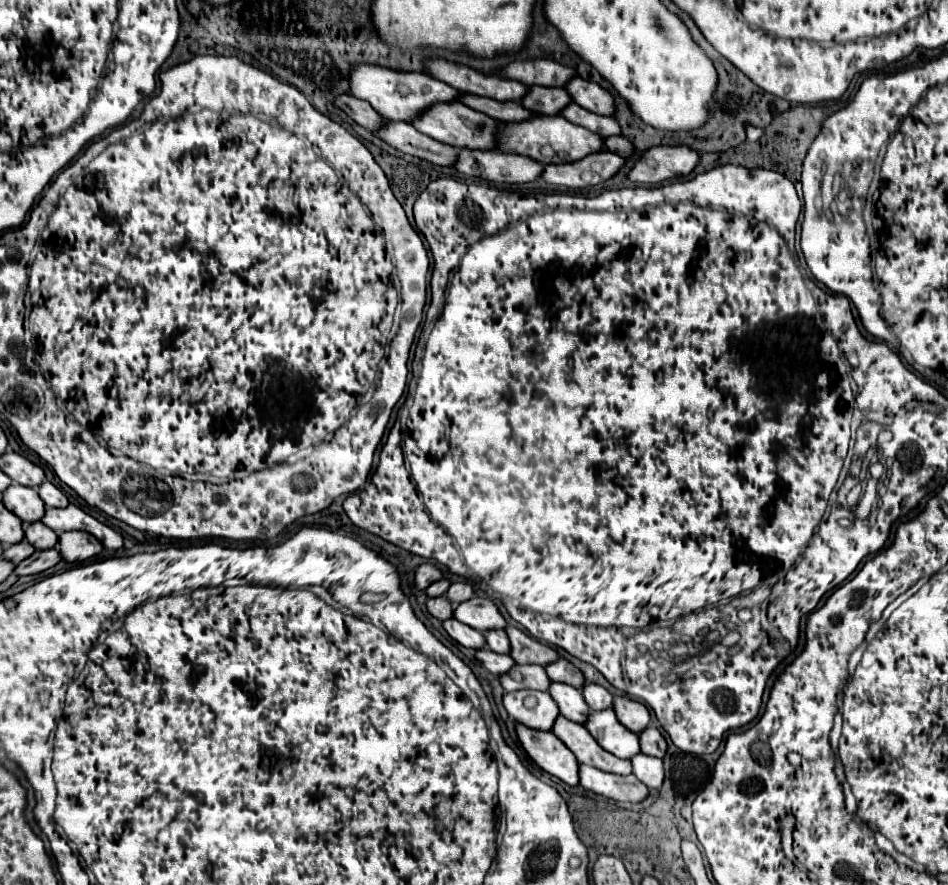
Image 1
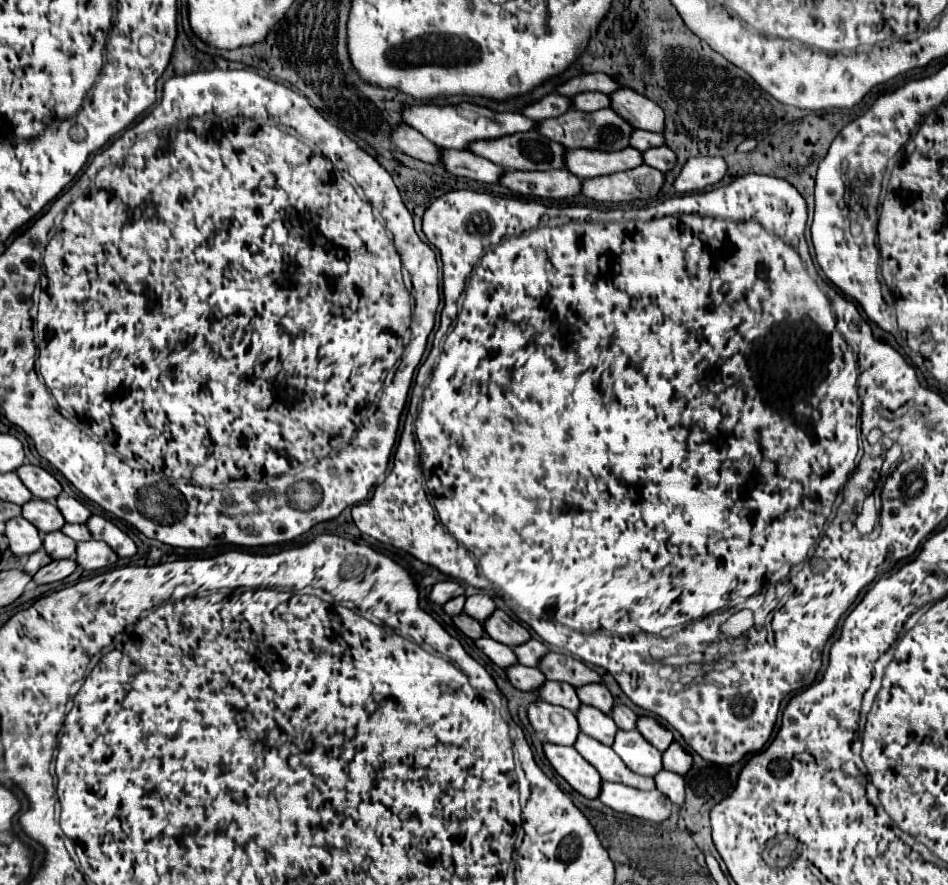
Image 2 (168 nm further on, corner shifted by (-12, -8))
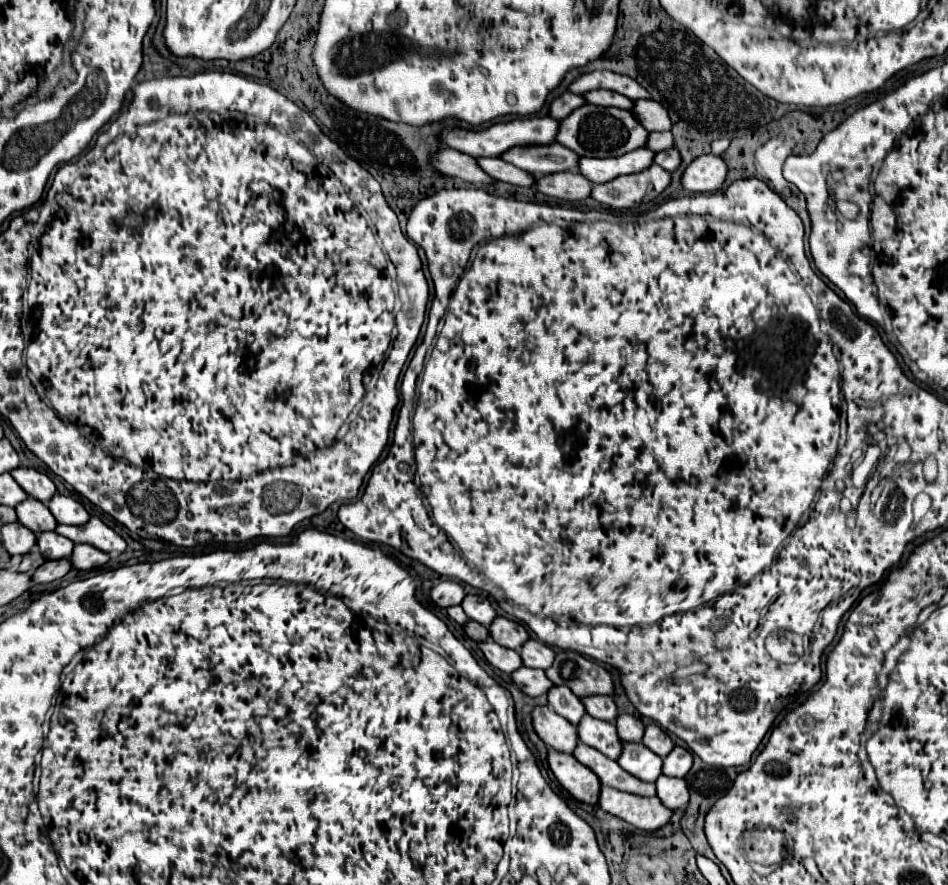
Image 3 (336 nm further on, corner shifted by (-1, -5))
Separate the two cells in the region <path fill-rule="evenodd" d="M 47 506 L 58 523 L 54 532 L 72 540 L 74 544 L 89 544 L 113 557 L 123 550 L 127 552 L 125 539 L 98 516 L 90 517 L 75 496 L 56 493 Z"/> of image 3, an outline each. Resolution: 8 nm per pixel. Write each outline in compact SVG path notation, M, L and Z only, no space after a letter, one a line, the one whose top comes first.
M56 493L47 503L58 524L81 526L90 520L90 514L75 496Z
M98 516L90 517L90 520L81 526L58 524L54 532L72 540L74 544L89 544L113 557L115 554L121 554L123 550L127 552L125 539L109 528Z

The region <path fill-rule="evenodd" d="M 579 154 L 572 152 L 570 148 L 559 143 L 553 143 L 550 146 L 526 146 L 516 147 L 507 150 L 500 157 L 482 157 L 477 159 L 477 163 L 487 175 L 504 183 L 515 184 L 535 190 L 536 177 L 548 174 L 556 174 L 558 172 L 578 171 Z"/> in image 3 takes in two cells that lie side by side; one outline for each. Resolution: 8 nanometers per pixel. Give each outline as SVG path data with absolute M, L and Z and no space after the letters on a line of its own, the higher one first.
M559 143L550 146L526 146L507 150L500 156L503 160L518 166L536 177L558 172L578 171L579 154Z
M500 157L478 158L477 163L487 175L494 178L494 181L498 180L504 183L515 184L515 186L524 186L531 191L535 190L536 176L532 172L527 172L527 170L514 166L514 164L510 164Z

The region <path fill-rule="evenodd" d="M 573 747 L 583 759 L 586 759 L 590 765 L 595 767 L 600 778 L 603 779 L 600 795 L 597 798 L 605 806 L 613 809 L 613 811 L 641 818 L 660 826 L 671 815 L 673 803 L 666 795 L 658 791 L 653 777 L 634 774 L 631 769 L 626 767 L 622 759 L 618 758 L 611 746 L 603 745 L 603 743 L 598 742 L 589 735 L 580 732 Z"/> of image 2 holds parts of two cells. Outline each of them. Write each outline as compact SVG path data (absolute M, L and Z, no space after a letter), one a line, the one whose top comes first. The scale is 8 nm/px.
M580 732L573 747L583 759L595 767L604 781L623 783L644 791L656 788L653 777L634 774L622 759L618 758L611 746L603 745L585 733Z
M602 780L601 791L597 797L613 811L662 825L671 815L673 803L658 791L658 788L644 791L634 789L623 783Z

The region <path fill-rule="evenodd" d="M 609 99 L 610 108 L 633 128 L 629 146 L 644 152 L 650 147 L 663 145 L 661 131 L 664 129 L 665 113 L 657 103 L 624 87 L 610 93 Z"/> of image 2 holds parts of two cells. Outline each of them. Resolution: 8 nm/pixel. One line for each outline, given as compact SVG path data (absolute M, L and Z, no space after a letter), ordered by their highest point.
M620 87L609 94L609 99L610 108L632 128L656 133L664 129L664 110L641 93Z
M633 128L629 138L629 146L638 149L638 151L644 152L650 147L661 146L664 143L664 136L662 133L656 133L651 131L643 131L641 129Z

